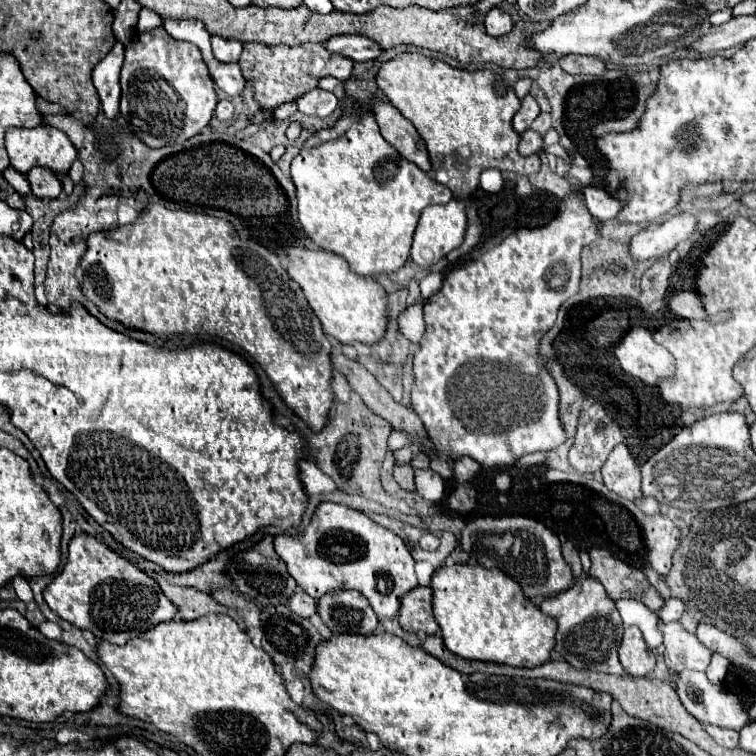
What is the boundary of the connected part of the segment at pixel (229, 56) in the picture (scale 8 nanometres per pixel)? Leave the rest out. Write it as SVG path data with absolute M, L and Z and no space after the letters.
M212 36L212 52L220 62L226 62L226 64L238 62L238 58L242 56L242 50L244 50L244 42Z

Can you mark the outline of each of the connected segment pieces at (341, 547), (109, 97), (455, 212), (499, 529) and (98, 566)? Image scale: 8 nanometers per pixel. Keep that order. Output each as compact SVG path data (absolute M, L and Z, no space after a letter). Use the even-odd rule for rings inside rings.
M332 502L320 504L310 526L302 534L298 534L298 536L276 536L274 548L276 548L278 556L286 562L290 576L294 576L298 586L306 594L310 594L314 600L322 598L330 590L358 590L362 596L368 598L370 606L374 608L374 612L380 620L394 618L398 614L402 598L418 586L418 578L416 578L416 570L414 570L416 560L412 558L404 540L400 536L396 536L394 532L390 532L388 528L374 522L364 512L354 510L350 506L332 504Z
M116 42L114 48L108 52L108 56L104 60L100 60L92 72L92 82L98 90L104 116L110 120L114 120L120 114L120 110L118 110L118 102L120 102L118 78L120 78L122 62L124 62L124 46L120 42Z
M454 198L454 200L450 200L448 204L442 204L442 206L426 206L420 214L420 220L418 220L418 226L416 226L416 232L414 232L414 242L412 242L412 250L410 250L412 262L416 262L420 268L428 268L428 266L436 264L450 250L454 250L462 244L464 232L466 232L464 202Z
M484 516L474 518L466 524L462 530L460 546L468 552L468 546L472 548L474 558L478 564L486 568L500 568L504 574L514 578L526 598L548 598L554 594L564 592L572 584L572 572L566 560L562 558L562 544L558 536L552 534L550 528L546 528L542 522L526 516ZM544 558L546 558L546 570L544 570Z
M76 534L70 540L66 564L62 566L60 574L50 582L50 586L46 586L44 600L62 620L82 630L90 630L96 638L104 638L112 644L126 644L126 640L136 638L136 634L148 630L150 626L156 626L164 620L172 620L176 616L176 606L170 604L170 600L162 594L160 586L150 576L146 576L132 562L128 562L118 552L110 550L106 544L102 544L98 538L92 538L90 534Z

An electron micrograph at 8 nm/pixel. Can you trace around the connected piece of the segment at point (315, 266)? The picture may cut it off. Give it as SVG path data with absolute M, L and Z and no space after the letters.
M290 246L286 248L286 256L286 272L294 282L298 282L298 286L306 294L306 300L314 310L316 318L322 322L326 334L334 336L342 344L374 344L384 336L388 300L384 288L376 280L354 274L348 262L332 252Z

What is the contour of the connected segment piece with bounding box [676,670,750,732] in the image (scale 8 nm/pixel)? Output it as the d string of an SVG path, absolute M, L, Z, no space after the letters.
M684 670L684 672L680 672L678 684L676 684L676 692L678 692L678 698L680 698L680 702L684 704L684 708L686 708L696 720L700 720L702 724L724 726L724 728L730 728L730 730L740 732L742 726L746 726L746 724L750 722L748 712L742 708L740 700L738 700L734 694L724 692L720 686L708 682L704 672L696 672L696 670Z

